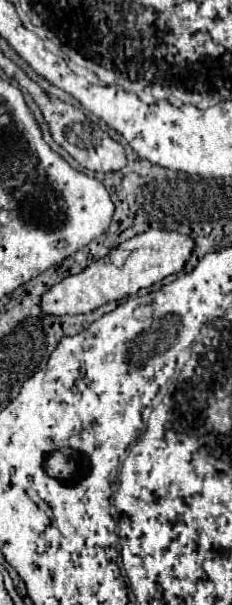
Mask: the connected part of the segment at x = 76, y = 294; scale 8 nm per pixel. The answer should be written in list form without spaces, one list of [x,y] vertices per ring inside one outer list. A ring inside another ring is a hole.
[[[147,230],[137,234],[135,238],[121,242],[117,250],[109,252],[105,258],[93,262],[83,272],[63,278],[59,284],[51,286],[41,296],[41,310],[49,316],[63,316],[63,314],[89,314],[91,310],[137,294],[141,288],[149,288],[161,282],[169,274],[177,274],[183,270],[185,262],[189,260],[195,242],[189,236],[177,232],[163,232],[163,230]]]

